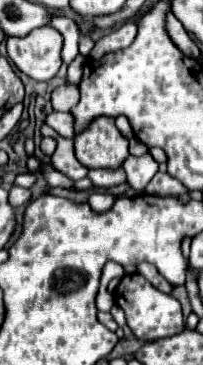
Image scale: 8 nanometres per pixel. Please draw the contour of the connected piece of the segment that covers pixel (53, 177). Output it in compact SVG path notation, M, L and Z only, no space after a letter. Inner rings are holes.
M40 161L42 166L43 174L48 182L48 184L55 188L55 187L63 187L69 191L73 191L74 187L72 186L73 181L70 180L68 177L63 175L62 173L55 170L51 165L45 164ZM45 169L45 170L43 170Z

